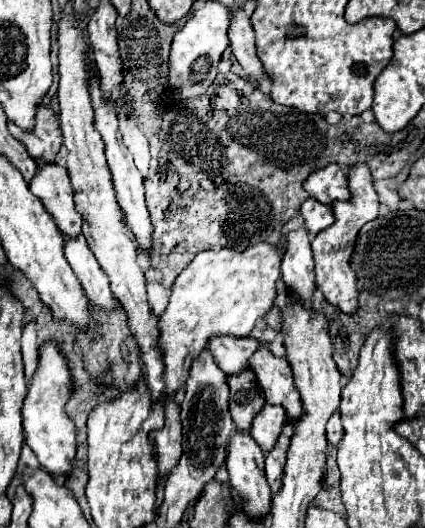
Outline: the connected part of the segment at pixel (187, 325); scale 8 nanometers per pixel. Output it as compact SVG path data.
M255 244L249 246L245 252L231 256L229 250L205 250L199 252L193 262L177 276L177 280L171 286L171 298L165 308L165 312L159 316L159 338L157 346L163 356L165 372L163 372L163 382L165 382L165 392L163 396L177 394L183 384L187 382L187 372L191 360L197 356L197 352L203 352L213 336L249 336L249 332L255 326L255 320L265 316L267 310L273 306L273 300L277 296L275 292L275 282L281 278L281 256L283 250L271 244Z

